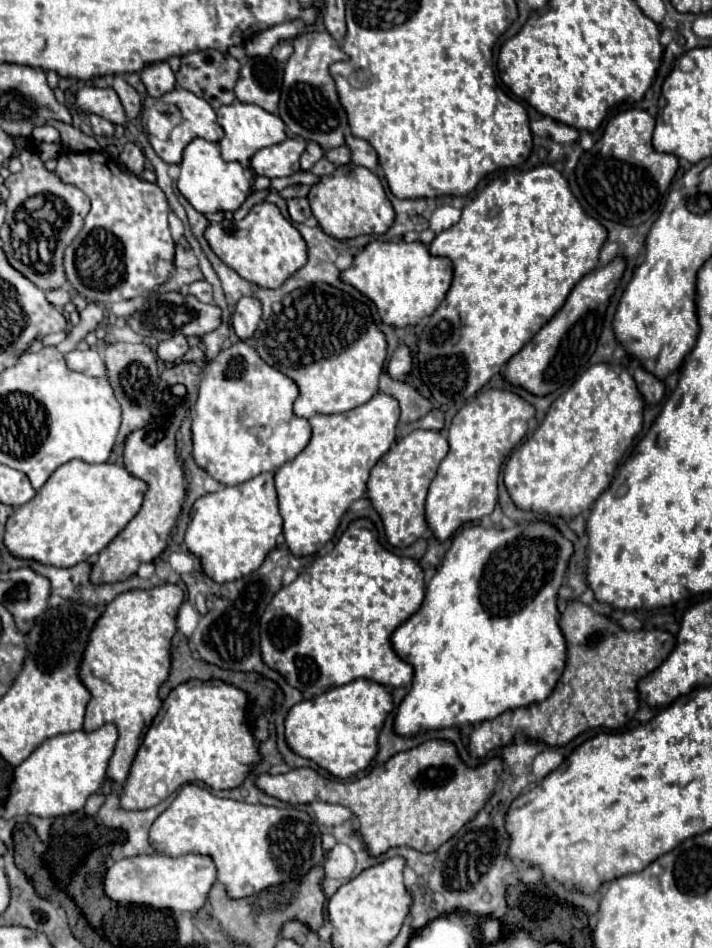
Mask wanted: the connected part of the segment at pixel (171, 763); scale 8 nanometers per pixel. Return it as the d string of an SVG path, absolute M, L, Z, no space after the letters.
M191 679L173 689L163 701L163 713L155 717L137 749L119 795L121 809L141 811L155 807L185 783L201 781L211 789L241 785L251 767L261 761L241 705L247 705L247 695L223 681Z

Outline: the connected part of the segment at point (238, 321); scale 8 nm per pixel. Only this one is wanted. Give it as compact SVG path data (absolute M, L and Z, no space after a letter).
M241 297L235 307L235 313L231 315L235 335L239 339L253 337L259 321L261 321L261 303L255 297Z

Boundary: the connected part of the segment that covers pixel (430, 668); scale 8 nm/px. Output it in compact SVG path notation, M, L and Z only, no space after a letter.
M535 521L511 529L465 525L451 541L441 567L427 585L419 611L401 623L391 637L393 651L413 665L413 683L401 701L393 731L413 737L417 731L437 731L489 721L507 709L545 701L565 669L565 637L557 617L557 589L569 565L573 545L549 523Z

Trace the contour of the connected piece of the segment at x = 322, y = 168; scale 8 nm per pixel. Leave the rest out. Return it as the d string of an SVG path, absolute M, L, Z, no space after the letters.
M321 157L321 161L317 161L317 163L315 163L315 167L311 169L311 173L319 175L319 177L329 175L329 173L333 173L333 171L335 171L335 165L333 165L327 157Z

